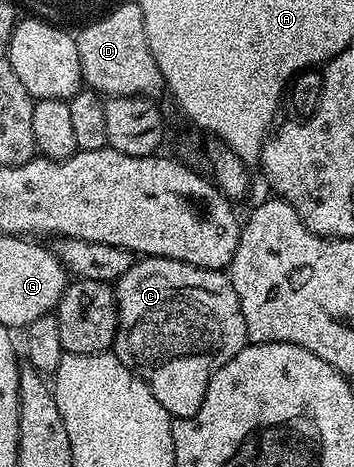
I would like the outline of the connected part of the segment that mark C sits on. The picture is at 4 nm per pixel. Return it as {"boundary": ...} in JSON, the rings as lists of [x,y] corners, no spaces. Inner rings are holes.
{"boundary":[[[147,256],[116,280],[115,291],[117,333],[112,351],[119,362],[149,385],[170,417],[195,415],[215,370],[231,362],[249,340],[232,279],[224,271]]]}

